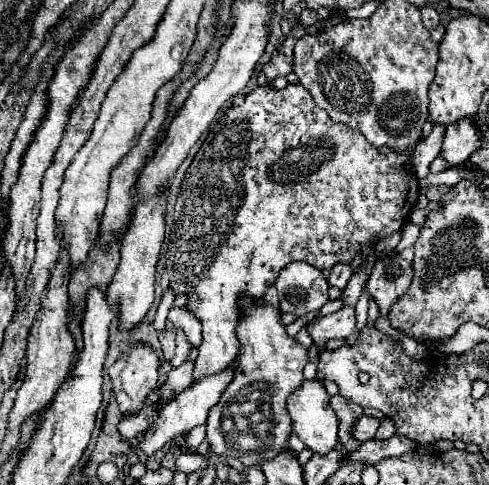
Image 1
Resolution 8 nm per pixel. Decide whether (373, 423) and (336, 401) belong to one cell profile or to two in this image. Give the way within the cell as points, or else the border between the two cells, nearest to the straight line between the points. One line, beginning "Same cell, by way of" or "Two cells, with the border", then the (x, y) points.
Two cells, with the border (360, 443), (358, 440), (355, 440), (354, 437), (351, 436), (351, 428), (352, 425), (355, 424), (355, 422), (361, 416), (364, 416)

